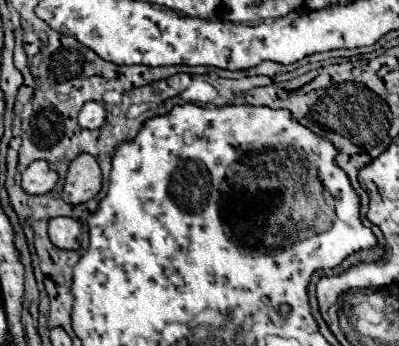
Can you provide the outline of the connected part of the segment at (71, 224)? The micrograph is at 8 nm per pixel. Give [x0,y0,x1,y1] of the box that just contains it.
[48,217,82,251]

